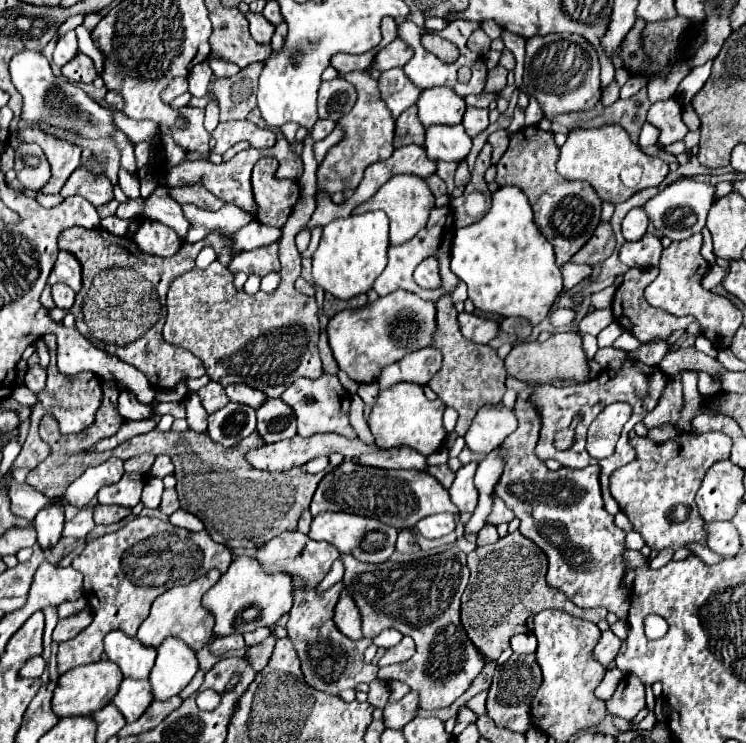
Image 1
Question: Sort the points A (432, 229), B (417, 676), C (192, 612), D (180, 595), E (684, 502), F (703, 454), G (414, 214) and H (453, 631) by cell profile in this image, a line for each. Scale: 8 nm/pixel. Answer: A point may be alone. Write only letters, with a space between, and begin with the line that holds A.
A
B H
C D
E F
G

